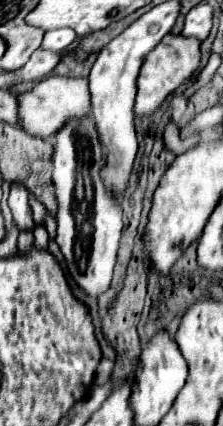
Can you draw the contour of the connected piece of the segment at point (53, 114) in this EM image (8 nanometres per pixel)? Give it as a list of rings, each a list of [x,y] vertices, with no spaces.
[[[48,76],[36,82],[30,90],[24,90],[16,96],[18,100],[18,128],[30,136],[38,138],[52,138],[60,124],[68,122],[70,116],[84,116],[90,110],[90,90],[88,78],[66,78],[66,76]]]

